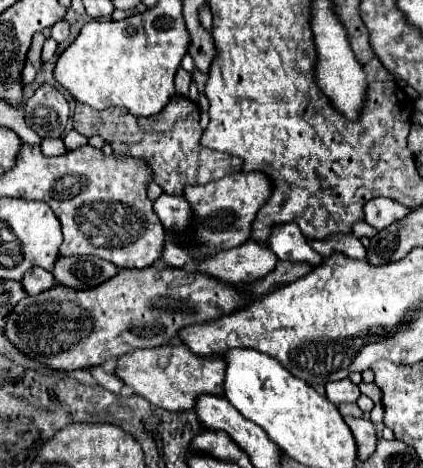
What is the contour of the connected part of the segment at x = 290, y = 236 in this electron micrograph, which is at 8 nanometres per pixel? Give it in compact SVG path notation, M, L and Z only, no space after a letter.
M292 222L272 226L268 246L276 252L276 256L280 260L290 260L290 262L306 260L306 262L312 262L314 266L318 266L322 262L322 256L310 248L310 244L304 238L304 234L300 232L300 228L296 228L296 224L292 224Z

